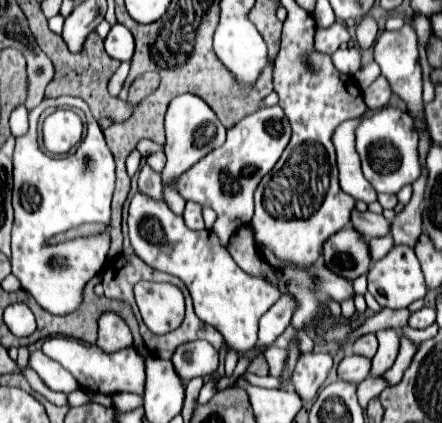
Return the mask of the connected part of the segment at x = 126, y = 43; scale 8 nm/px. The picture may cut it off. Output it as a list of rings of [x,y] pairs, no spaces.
[[[115,24],[105,38],[105,50],[111,58],[115,58],[119,62],[131,60],[131,56],[133,56],[133,36],[131,36],[131,32],[125,26]]]

